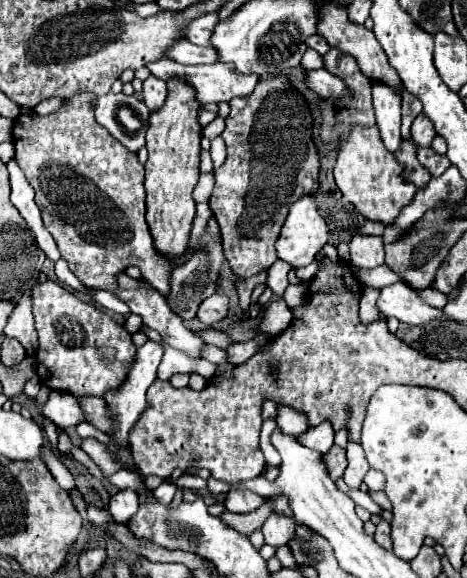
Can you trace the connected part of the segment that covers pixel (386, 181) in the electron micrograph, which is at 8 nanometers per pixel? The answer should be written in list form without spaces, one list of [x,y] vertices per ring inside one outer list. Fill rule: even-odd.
[[[351,125],[349,135],[343,137],[339,143],[341,145],[337,149],[337,163],[333,169],[337,187],[365,219],[383,221],[385,225],[391,223],[399,215],[401,207],[405,207],[413,199],[417,187],[413,187],[413,183],[403,179],[401,163],[395,159],[393,153],[385,149],[379,137],[379,129],[375,125],[373,127]]]

